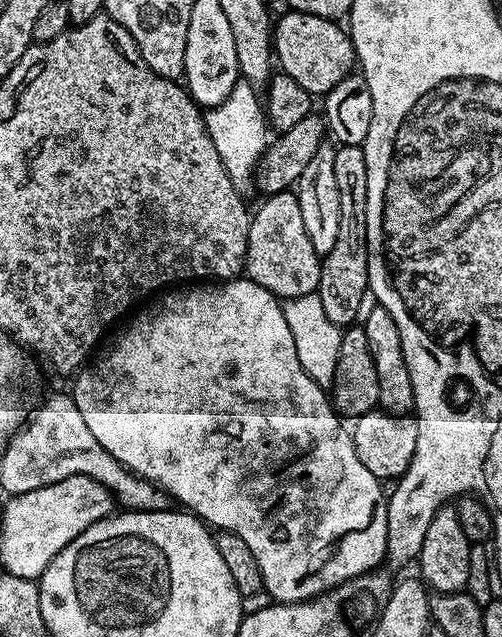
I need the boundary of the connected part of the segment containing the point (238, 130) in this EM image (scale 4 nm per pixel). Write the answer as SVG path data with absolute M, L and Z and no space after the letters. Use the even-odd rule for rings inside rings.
M238 81L223 102L204 112L205 128L215 145L215 153L219 153L223 169L227 169L231 181L242 193L248 192L248 187L254 182L257 164L261 162L261 156L264 155L267 146L266 112L253 91L256 91L254 84Z

